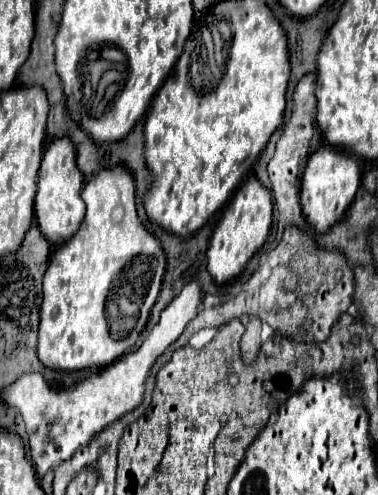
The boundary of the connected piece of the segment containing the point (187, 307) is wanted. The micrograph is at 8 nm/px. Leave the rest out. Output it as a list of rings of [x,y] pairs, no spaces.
[[[193,280],[161,312],[161,320],[145,338],[139,350],[129,352],[127,356],[123,356],[121,362],[115,362],[113,366],[99,370],[97,374],[89,376],[87,380],[69,390],[49,388],[49,384],[41,374],[23,374],[15,384],[11,384],[3,392],[1,396],[3,402],[15,406],[25,420],[29,434],[31,462],[35,464],[39,478],[43,478],[47,470],[69,460],[81,446],[87,446],[93,440],[93,436],[103,432],[111,422],[135,410],[143,402],[145,382],[149,378],[155,360],[179,338],[187,322],[197,316],[201,302],[203,302],[201,286],[197,280]]]

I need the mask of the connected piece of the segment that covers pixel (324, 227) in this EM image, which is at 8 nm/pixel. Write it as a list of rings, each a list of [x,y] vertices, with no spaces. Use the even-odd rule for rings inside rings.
[[[331,146],[319,148],[307,162],[301,178],[301,206],[307,222],[319,232],[329,232],[337,222],[343,220],[347,208],[351,206],[361,184],[361,164],[355,156],[339,152]]]

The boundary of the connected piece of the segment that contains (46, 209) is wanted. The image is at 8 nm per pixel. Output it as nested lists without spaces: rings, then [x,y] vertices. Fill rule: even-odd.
[[[69,138],[53,140],[41,160],[41,168],[37,174],[37,194],[35,194],[35,216],[39,230],[51,244],[63,244],[71,238],[85,216],[85,204],[81,200],[83,190],[83,174],[75,164],[75,146]]]

